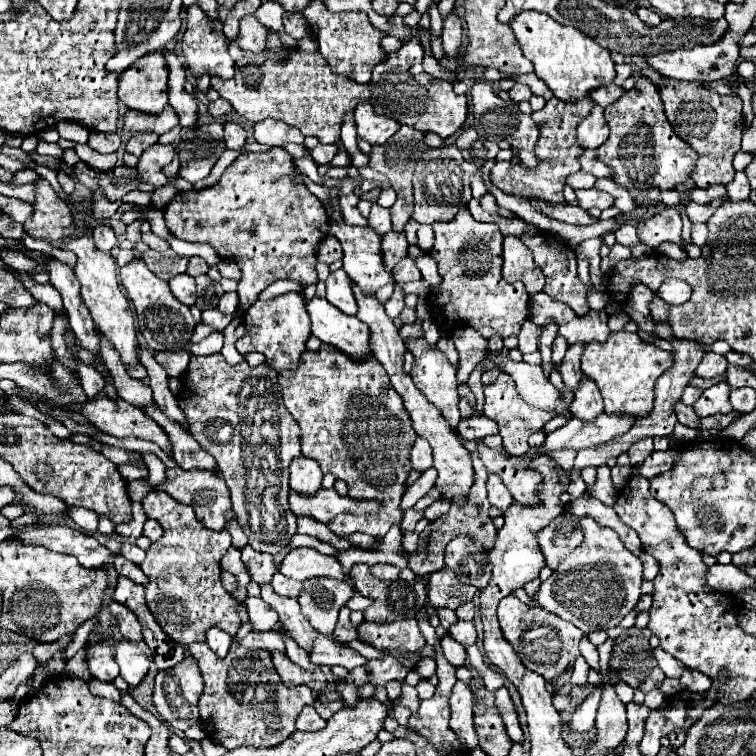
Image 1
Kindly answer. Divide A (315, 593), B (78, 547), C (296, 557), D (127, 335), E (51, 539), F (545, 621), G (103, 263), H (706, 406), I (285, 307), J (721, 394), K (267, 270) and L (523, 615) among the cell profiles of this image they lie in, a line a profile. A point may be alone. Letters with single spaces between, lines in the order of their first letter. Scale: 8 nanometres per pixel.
A
B E
C
D G
F L
H J
I
K

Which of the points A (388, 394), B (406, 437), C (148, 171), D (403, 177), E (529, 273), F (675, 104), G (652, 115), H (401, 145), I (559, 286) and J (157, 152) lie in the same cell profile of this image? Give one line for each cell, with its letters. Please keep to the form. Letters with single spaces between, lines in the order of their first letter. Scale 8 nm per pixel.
A B
C J
D H
E
F
G
I

